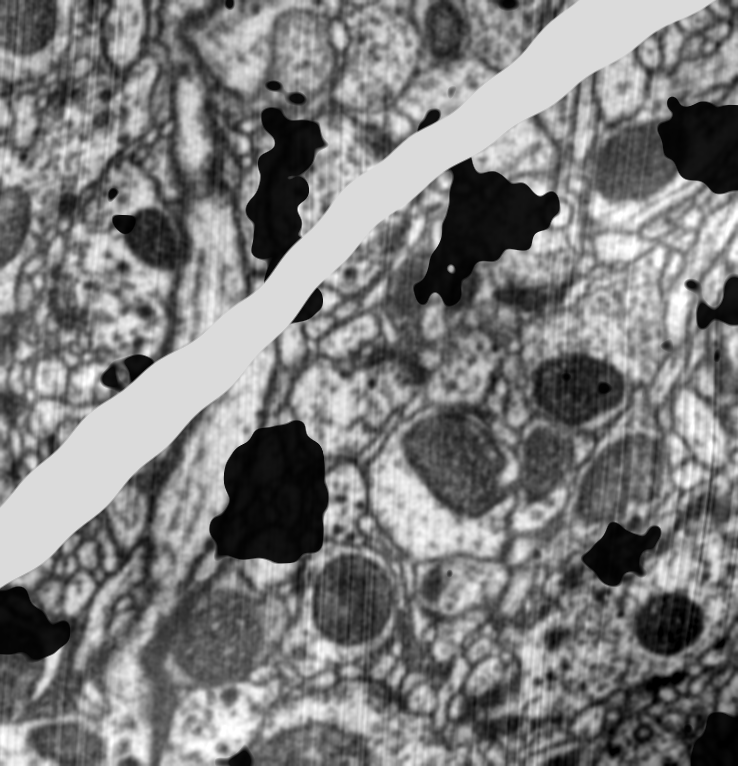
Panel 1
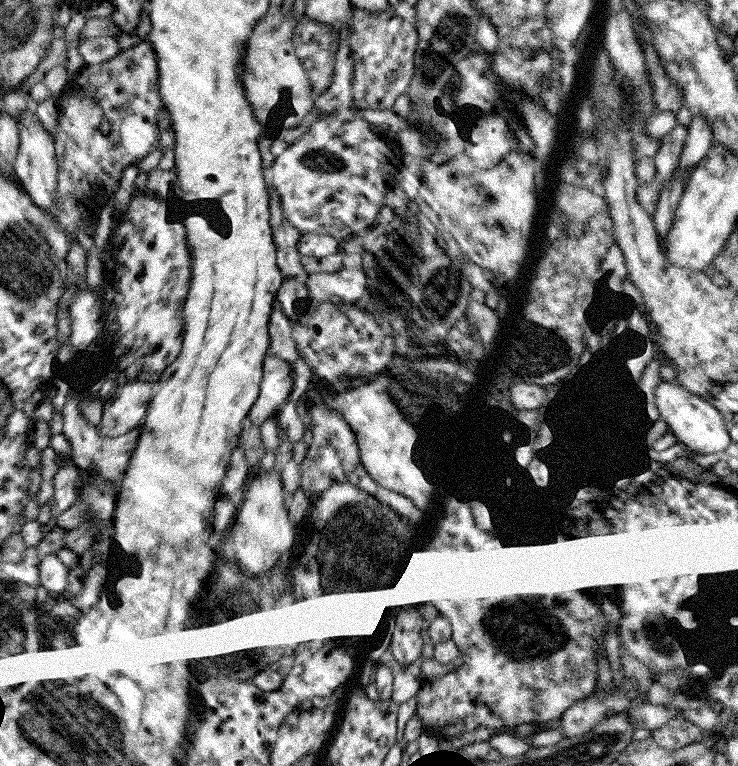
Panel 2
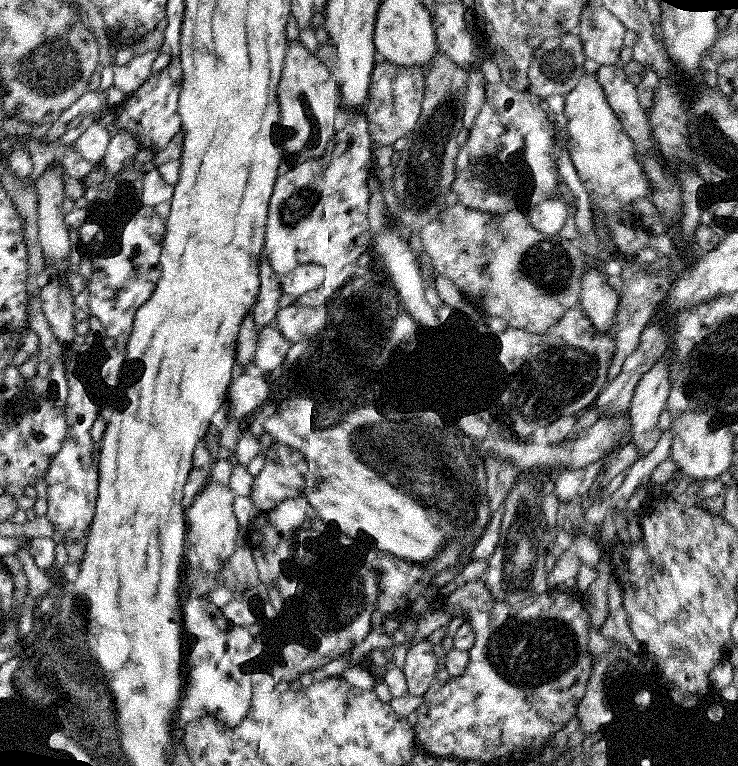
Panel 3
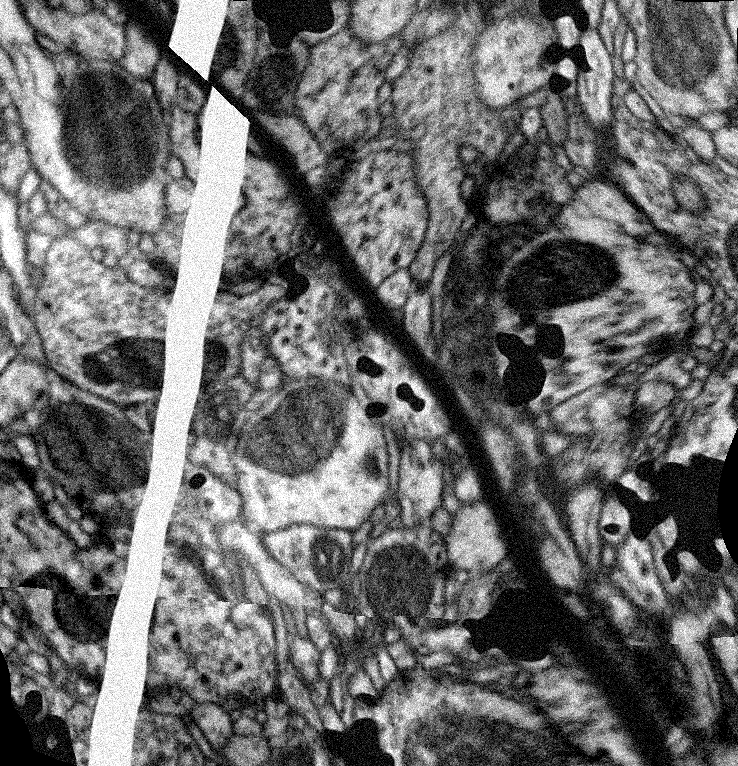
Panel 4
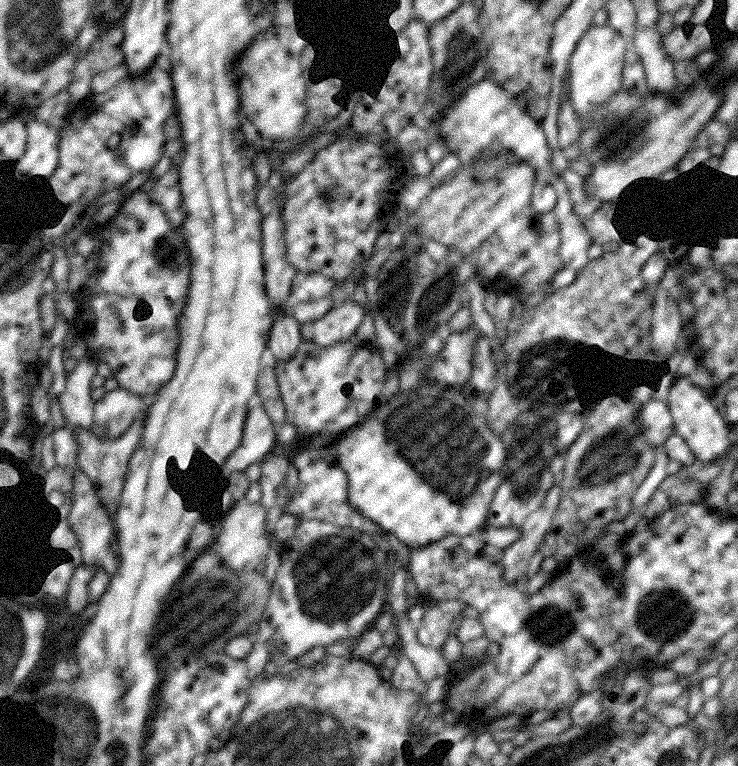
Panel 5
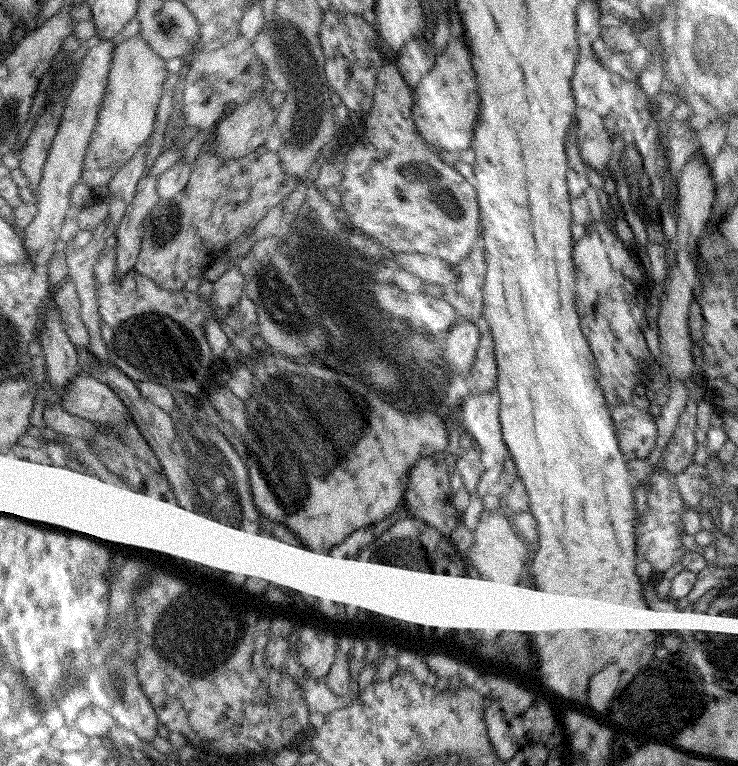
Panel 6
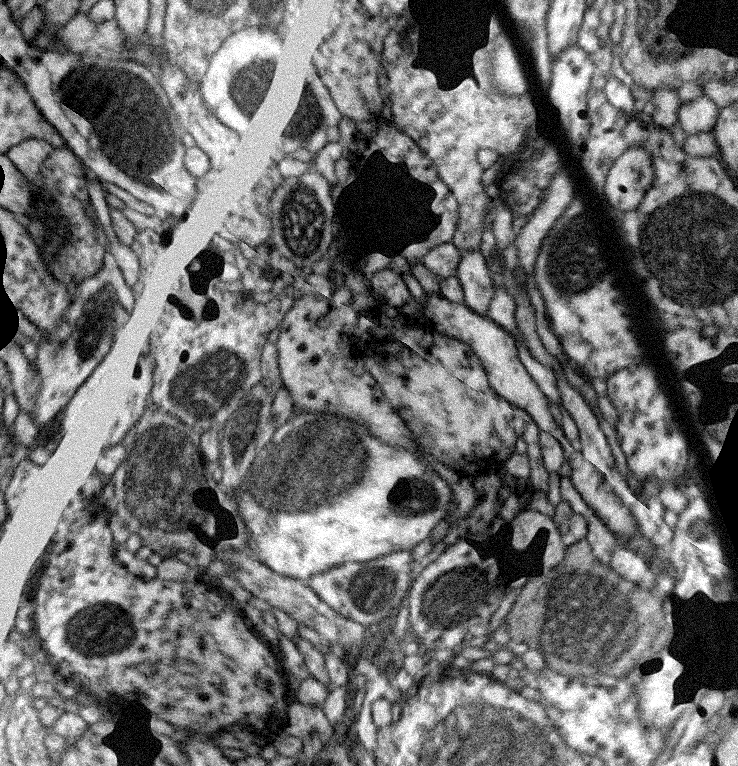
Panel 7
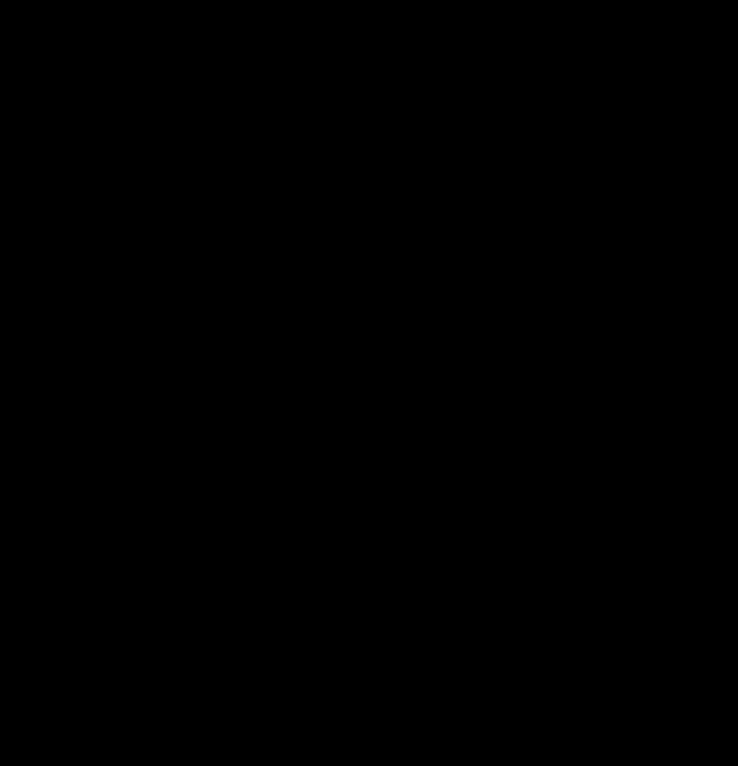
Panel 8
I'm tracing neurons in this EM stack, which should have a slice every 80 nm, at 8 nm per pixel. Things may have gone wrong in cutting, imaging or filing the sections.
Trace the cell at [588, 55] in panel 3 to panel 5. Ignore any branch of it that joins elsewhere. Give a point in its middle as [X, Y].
[619, 11]

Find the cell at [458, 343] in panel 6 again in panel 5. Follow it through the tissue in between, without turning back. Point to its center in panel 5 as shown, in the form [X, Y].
[286, 336]

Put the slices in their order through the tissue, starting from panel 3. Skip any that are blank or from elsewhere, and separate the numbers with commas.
3, 6, 2, 5, 1, 4, 7

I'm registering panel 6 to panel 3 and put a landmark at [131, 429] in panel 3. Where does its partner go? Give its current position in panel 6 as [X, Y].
[600, 476]

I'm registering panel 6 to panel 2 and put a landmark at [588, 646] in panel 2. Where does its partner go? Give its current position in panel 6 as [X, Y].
[140, 645]

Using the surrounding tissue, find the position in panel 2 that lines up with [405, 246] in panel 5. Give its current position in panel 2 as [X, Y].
[407, 220]

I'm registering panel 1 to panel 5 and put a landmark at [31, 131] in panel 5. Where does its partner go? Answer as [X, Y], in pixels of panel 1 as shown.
[18, 114]

